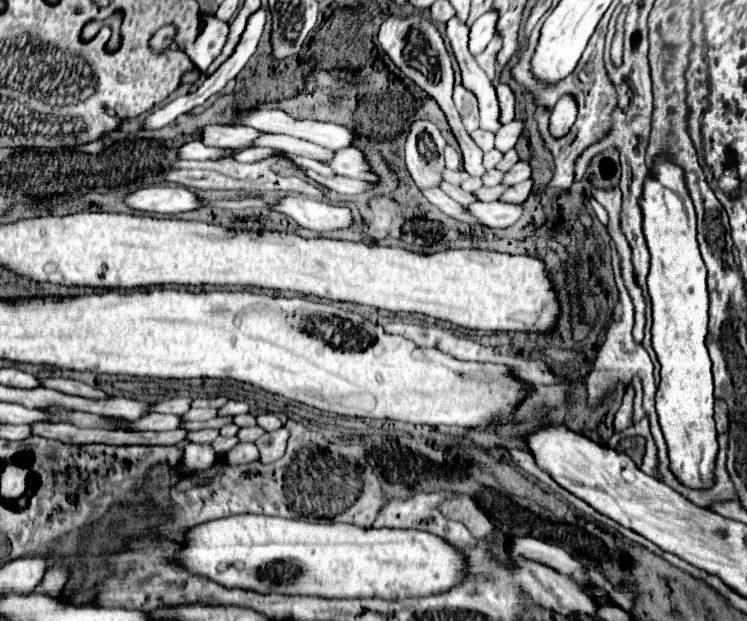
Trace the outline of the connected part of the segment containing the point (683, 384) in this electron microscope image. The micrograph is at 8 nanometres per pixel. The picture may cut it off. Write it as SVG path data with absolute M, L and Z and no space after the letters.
M658 154L656 160L654 160L654 166L650 170L650 176L644 180L644 188L642 188L642 196L640 196L640 208L642 208L642 228L644 228L644 236L646 236L646 244L648 244L648 250L650 250L650 256L652 256L652 262L650 262L650 274L648 274L648 294L652 298L652 316L654 316L654 324L652 324L652 330L654 330L654 340L652 340L652 346L656 350L656 356L658 356L658 362L662 366L660 370L660 386L658 386L658 394L656 394L656 410L658 410L658 418L660 418L660 426L662 426L662 432L664 432L664 438L666 438L666 444L668 444L668 456L670 456L670 468L672 472L678 476L678 480L690 488L708 488L712 486L714 482L714 460L716 460L716 454L718 454L718 442L716 442L716 428L714 428L714 418L712 418L712 408L714 408L714 394L712 394L712 372L710 372L710 356L708 356L708 350L706 350L706 326L708 326L708 290L706 290L706 266L704 266L704 260L700 256L700 250L698 250L698 240L696 240L696 212L694 212L694 204L692 204L692 198L688 194L688 188L686 188L686 182L684 182L684 170L672 162L672 158L668 154Z

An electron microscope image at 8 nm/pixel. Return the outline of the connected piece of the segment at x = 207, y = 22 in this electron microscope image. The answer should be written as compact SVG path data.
M200 13L199 16L204 22L202 32L196 38L196 42L186 48L186 54L200 72L206 72L228 40L229 23L218 20L215 15Z

